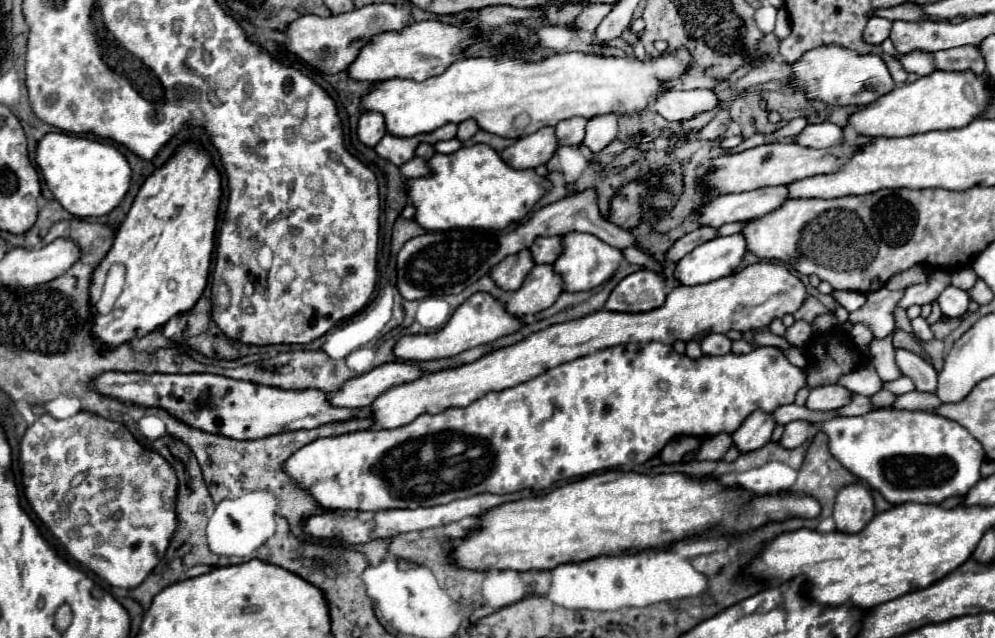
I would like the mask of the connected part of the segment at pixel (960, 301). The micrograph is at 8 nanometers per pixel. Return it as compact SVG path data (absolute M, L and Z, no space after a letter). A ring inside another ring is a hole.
M948 286L940 296L938 296L938 302L940 302L940 308L942 308L942 314L944 316L950 316L950 318L960 318L968 312L968 304L970 304L970 298L966 294L966 290L960 290L956 286Z

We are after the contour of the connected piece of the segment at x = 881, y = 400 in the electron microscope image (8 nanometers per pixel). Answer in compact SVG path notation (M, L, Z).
M880 390L874 396L870 396L872 408L888 408L894 400L896 400L896 396L892 396L888 390Z

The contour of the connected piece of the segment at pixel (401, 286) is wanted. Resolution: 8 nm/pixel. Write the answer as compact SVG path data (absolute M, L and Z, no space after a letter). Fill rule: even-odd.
M592 192L576 194L574 198L558 200L536 210L528 220L518 222L508 232L488 232L488 230L448 230L448 232L428 232L416 238L410 238L396 256L396 272L398 272L398 292L404 300L420 300L426 296L446 296L446 294L460 294L466 286L474 284L484 274L484 260L486 260L486 274L510 254L516 254L532 244L538 236L558 236L570 230L588 232L604 240L614 248L626 248L634 244L634 238L628 230L606 222L596 206Z

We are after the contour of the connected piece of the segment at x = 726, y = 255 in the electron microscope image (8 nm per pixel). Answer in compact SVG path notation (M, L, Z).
M742 234L708 240L696 246L676 264L674 278L686 286L718 280L736 270L744 252L746 252L746 242Z

